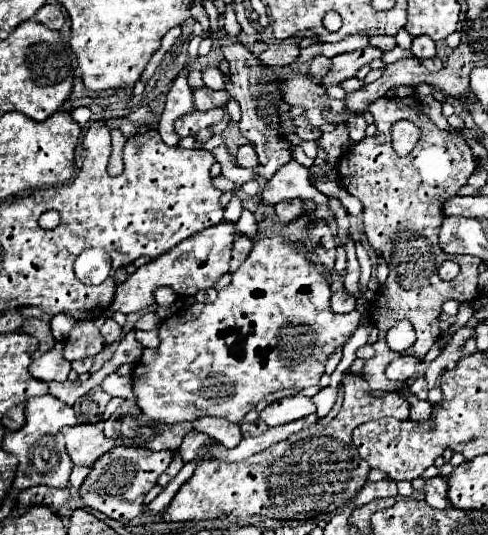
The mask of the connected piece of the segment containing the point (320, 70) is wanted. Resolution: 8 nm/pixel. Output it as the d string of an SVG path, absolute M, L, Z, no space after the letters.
M318 55L318 57L314 57L314 59L310 61L310 71L308 71L308 75L314 77L314 79L322 79L322 77L326 77L326 73L330 71L330 65L332 65L330 59Z

